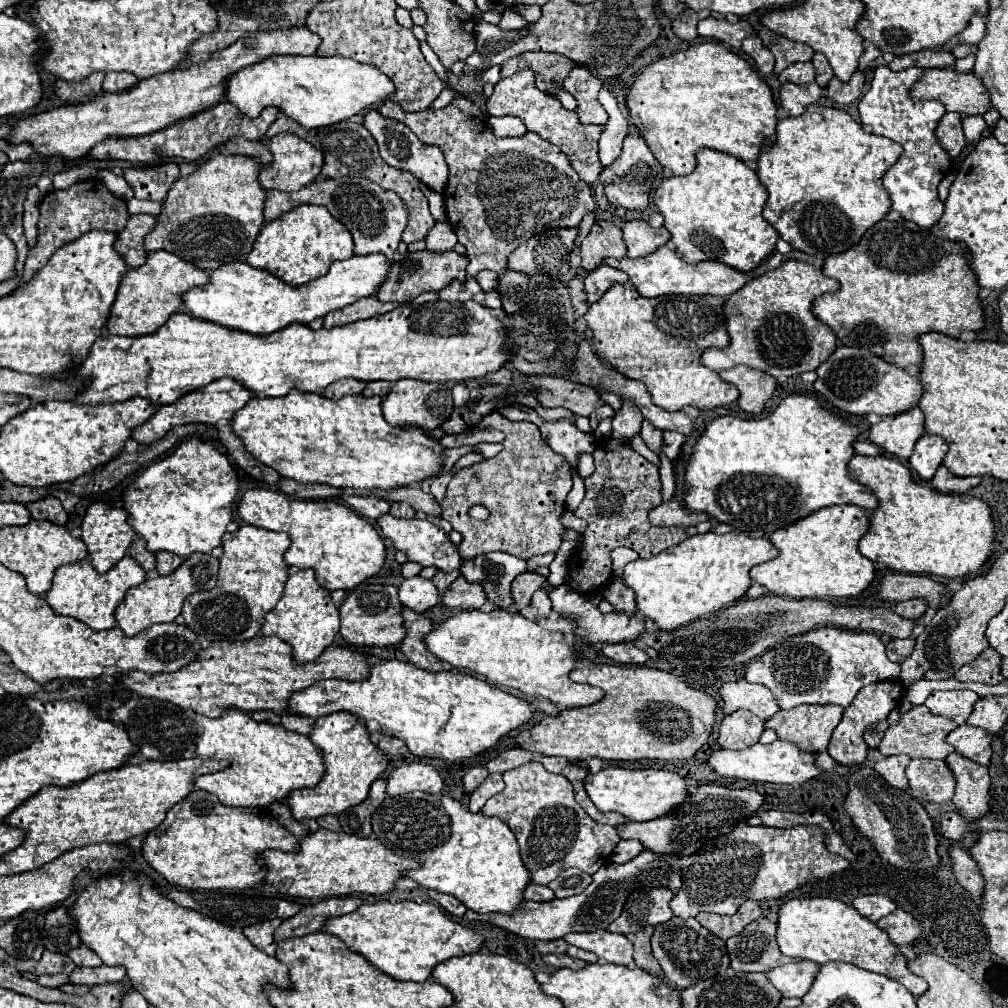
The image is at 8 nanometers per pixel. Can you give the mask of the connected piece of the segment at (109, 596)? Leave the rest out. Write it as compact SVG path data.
M125 555L115 567L111 567L107 573L97 573L89 559L83 559L73 565L63 565L55 571L53 585L45 593L45 601L59 613L59 615L69 615L85 625L89 625L95 631L111 629L115 627L115 609L123 601L123 595L127 589L143 583L147 579L145 571L137 565L135 559Z

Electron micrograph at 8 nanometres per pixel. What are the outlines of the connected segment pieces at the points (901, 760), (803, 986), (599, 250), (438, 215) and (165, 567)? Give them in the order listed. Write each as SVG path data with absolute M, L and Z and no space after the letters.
M895 755L895 757L885 757L881 761L875 763L875 771L891 785L897 789L907 789L909 781L905 775L905 769L909 765L909 757L907 755Z
M799 961L789 965L779 965L767 973L769 981L783 997L803 997L817 973L817 963L813 961Z
M595 221L591 233L581 243L581 267L585 271L593 271L601 261L615 257L627 257L627 245L623 241L623 231L613 221Z
M419 183L419 185L421 185L421 193L423 193L423 195L427 197L427 201L429 201L429 209L431 209L431 215L435 217L435 221L447 221L443 195L437 193L437 191L431 191L425 183Z
M159 551L159 553L155 553L155 557L157 557L157 573L159 575L173 573L185 561L185 559L181 559L169 551Z

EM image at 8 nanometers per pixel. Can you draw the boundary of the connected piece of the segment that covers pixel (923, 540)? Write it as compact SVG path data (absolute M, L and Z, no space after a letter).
M853 455L847 473L853 481L869 487L879 503L871 511L869 529L859 541L859 551L867 559L899 573L953 579L977 573L991 555L993 519L991 509L981 499L939 493L929 485L919 485L901 461L885 455Z

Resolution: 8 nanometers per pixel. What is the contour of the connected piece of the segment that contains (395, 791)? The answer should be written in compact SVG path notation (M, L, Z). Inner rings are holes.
M409 763L391 771L387 779L389 795L407 795L413 791L439 793L443 789L443 779L439 773L425 763Z

